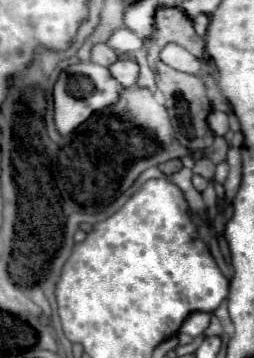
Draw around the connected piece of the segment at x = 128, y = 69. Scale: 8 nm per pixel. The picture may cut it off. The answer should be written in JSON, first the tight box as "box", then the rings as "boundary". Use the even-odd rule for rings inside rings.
{"box":[110,60,138,86],"boundary":[[[116,60],[110,68],[110,74],[124,86],[134,86],[136,78],[138,78],[138,64],[132,60]]]}

